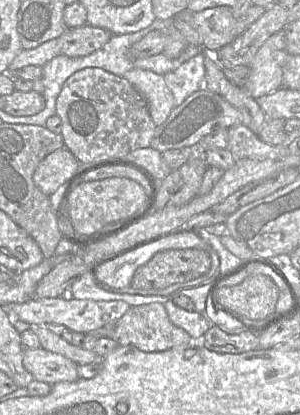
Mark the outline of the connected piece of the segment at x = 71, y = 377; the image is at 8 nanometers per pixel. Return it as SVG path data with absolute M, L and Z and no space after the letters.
M24 348L23 366L34 380L50 384L74 382L79 379L78 364L58 353L43 349Z

